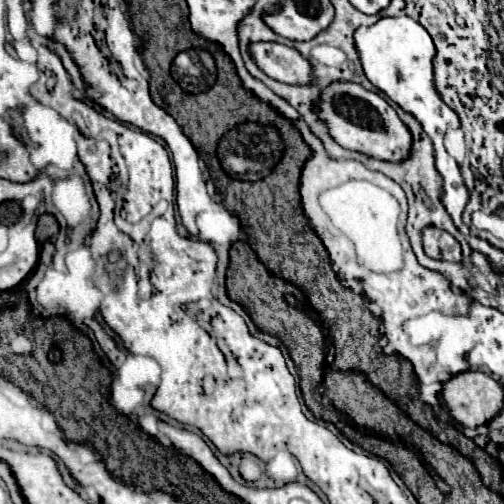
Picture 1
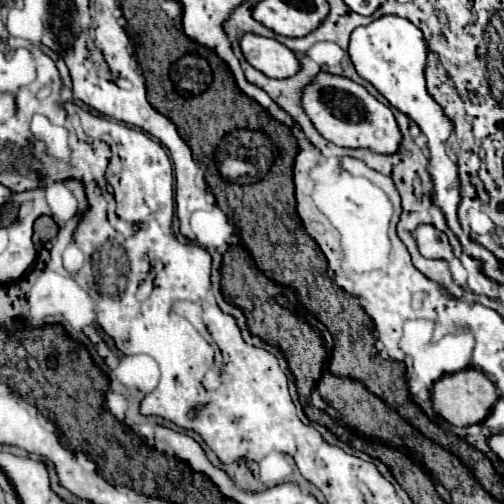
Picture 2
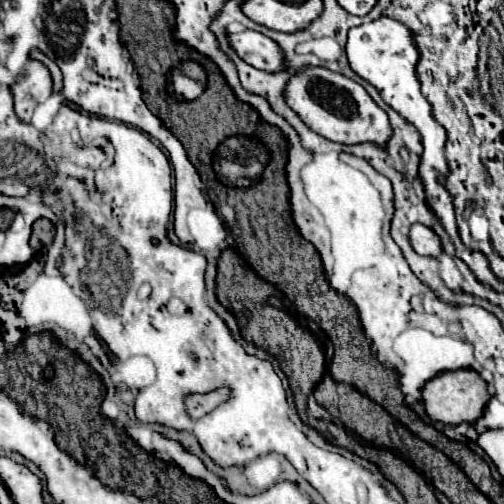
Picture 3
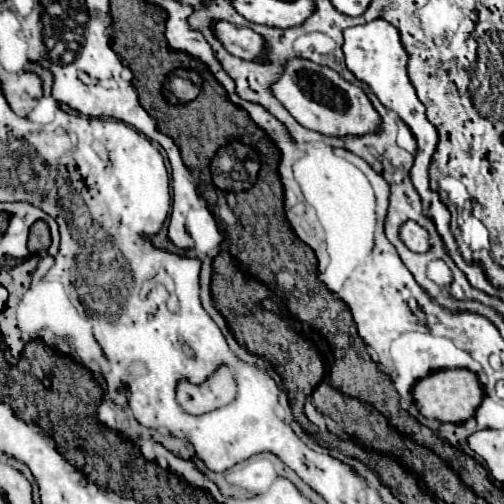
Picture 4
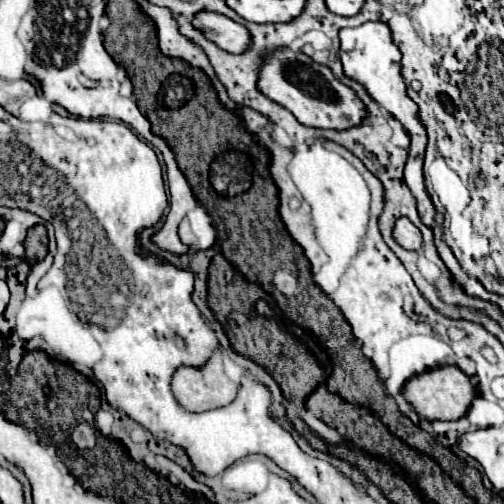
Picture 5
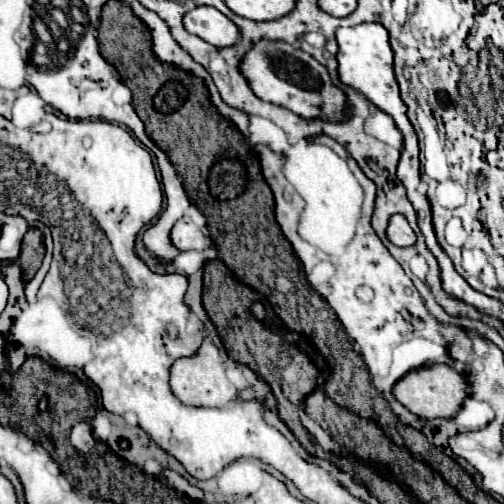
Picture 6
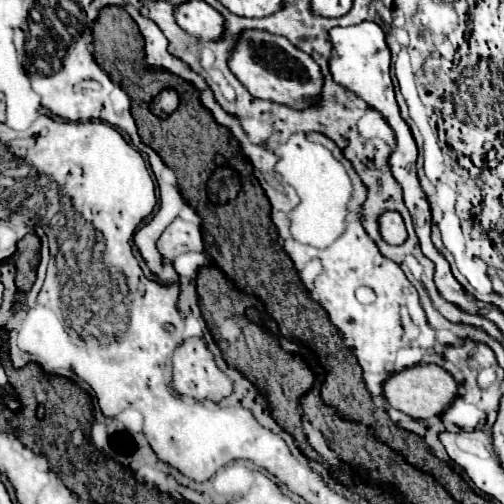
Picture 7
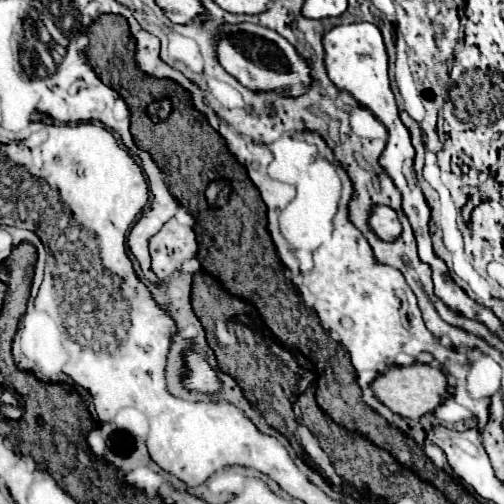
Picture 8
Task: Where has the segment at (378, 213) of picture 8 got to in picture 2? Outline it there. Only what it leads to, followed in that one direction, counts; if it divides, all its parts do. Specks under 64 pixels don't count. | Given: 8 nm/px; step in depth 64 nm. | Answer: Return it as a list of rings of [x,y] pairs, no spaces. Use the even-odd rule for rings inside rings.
[[[422,224],[414,230],[416,234],[416,244],[418,244],[418,252],[424,256],[424,258],[442,258],[442,260],[448,260],[448,258],[454,258],[452,254],[452,248],[448,244],[448,238],[444,232],[436,230],[434,226],[430,224]]]

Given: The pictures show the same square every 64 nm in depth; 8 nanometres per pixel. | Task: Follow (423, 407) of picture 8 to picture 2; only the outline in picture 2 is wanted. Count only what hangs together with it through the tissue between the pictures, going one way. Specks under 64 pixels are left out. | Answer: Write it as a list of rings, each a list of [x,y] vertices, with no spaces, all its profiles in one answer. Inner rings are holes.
[[[474,368],[460,370],[460,372],[454,372],[454,374],[444,374],[440,380],[434,382],[430,396],[432,396],[434,412],[438,416],[442,416],[446,422],[460,426],[460,428],[468,426],[468,424],[482,422],[488,416],[494,402],[498,400],[494,384],[482,372],[478,372]]]

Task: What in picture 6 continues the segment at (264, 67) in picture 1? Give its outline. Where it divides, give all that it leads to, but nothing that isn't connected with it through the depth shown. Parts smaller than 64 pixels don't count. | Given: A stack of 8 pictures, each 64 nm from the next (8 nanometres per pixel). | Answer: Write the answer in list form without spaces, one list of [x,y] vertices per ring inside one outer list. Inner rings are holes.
[[[196,6],[196,8],[188,10],[184,14],[182,22],[190,34],[194,34],[218,48],[232,46],[240,38],[236,24],[232,24],[222,12],[218,12],[212,6]]]

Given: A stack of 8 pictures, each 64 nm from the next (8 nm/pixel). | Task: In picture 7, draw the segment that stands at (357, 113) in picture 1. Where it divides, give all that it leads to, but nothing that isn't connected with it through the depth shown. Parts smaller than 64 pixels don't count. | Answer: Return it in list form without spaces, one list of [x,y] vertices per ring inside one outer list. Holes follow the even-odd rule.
[[[244,30],[232,48],[228,68],[256,98],[286,104],[290,108],[306,108],[318,102],[322,88],[318,64],[306,52],[292,46],[284,36],[266,30]]]

